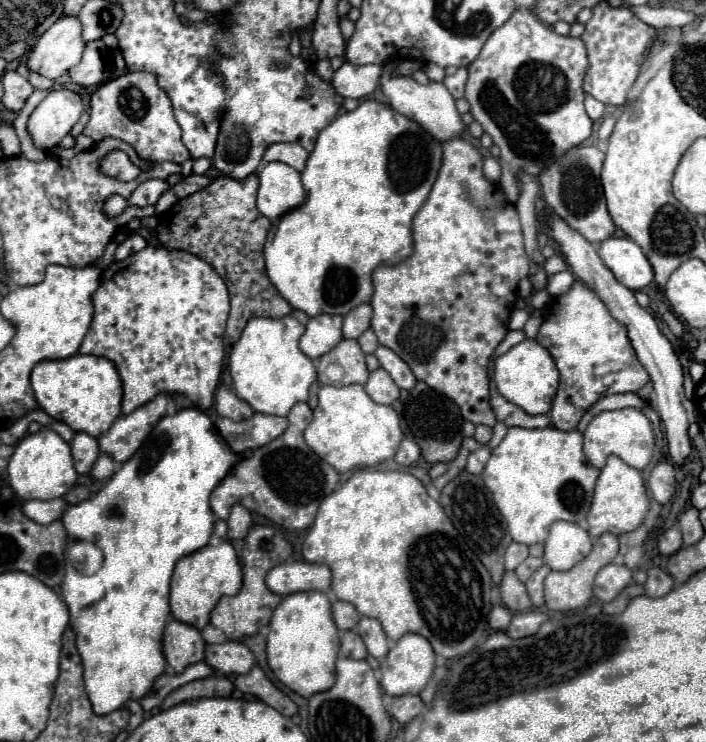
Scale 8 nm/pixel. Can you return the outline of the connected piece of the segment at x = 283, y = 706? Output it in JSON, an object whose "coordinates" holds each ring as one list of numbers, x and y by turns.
{"coordinates":[[254,666,248,674,244,676,232,676,232,682,234,686,244,692,244,694,252,694,256,696,258,700,266,702,268,706,276,708,282,716,294,716,298,712,298,706,282,692,278,690,270,680,268,676,260,670,260,666]]}

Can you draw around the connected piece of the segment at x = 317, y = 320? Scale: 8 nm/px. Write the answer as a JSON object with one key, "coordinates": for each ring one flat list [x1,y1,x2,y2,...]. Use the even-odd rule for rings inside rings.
{"coordinates":[[320,314,308,320,306,332,300,338,300,350,316,360,330,352,342,340,342,316]]}

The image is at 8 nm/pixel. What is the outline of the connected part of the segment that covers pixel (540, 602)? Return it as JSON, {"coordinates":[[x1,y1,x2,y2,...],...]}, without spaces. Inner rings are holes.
{"coordinates":[[544,564,542,568,538,568,530,580,526,582,526,588,528,588,528,594,530,594,530,600,536,608,544,606,544,578,550,574,550,568]]}

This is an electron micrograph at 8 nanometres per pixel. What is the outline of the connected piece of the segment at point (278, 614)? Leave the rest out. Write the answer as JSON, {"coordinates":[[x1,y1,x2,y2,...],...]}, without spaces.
{"coordinates":[[296,592,286,596,278,604,270,620,266,656,268,666,284,686,288,686,304,698,332,688,332,684,336,682,334,664,338,658,338,650,338,628,332,620,330,600,324,592]]}

